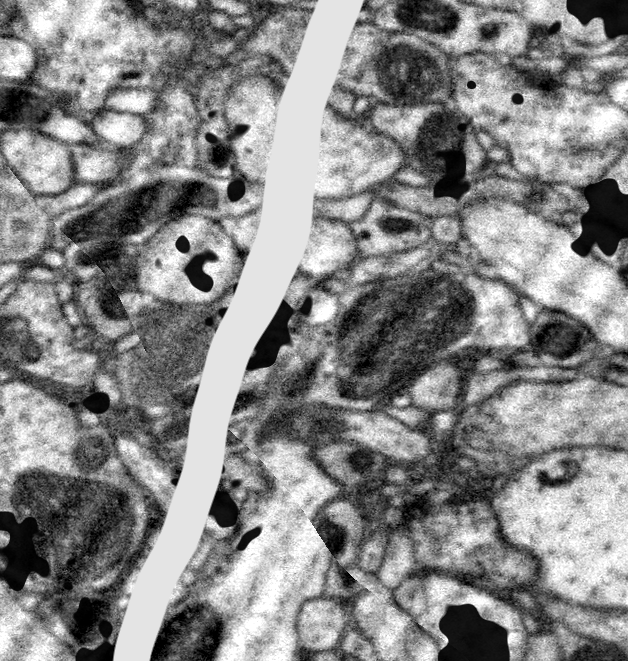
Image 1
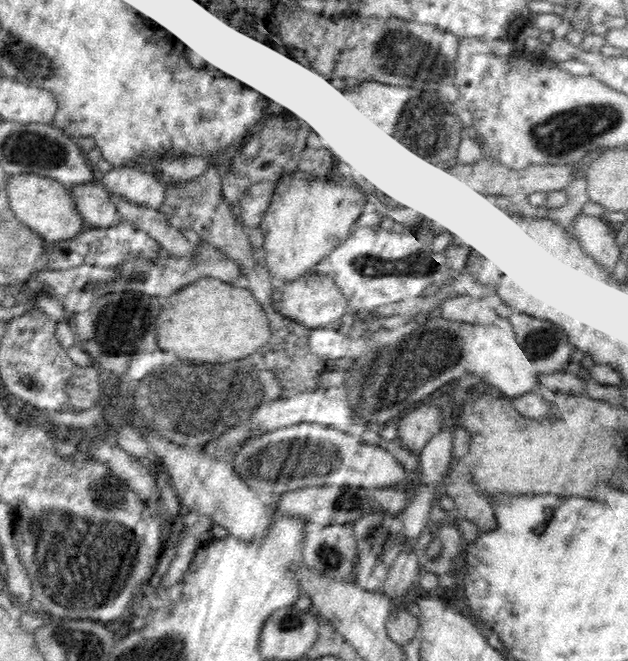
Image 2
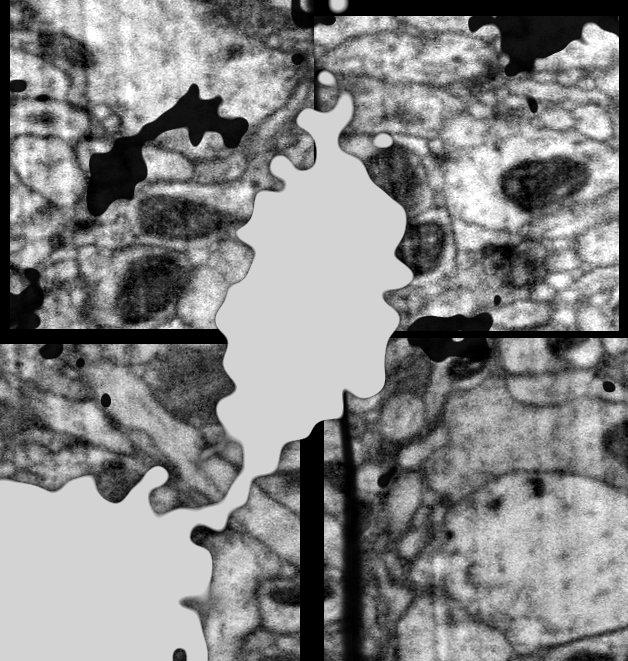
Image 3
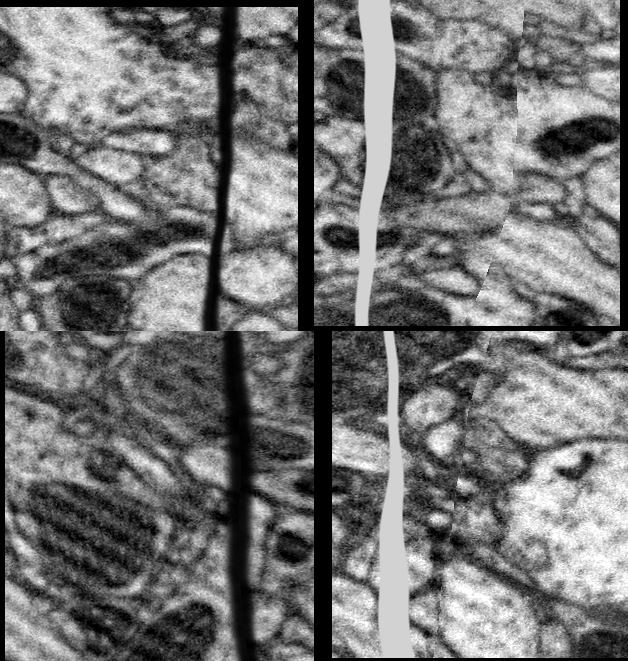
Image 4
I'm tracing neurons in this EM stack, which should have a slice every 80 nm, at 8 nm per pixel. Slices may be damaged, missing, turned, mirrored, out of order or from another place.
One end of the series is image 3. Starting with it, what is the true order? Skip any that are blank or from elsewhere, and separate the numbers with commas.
3, 2, 4, 1

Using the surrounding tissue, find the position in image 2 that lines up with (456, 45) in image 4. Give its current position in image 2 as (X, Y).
(471, 9)

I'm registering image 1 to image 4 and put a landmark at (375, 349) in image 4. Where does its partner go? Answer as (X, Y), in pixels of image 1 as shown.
(390, 334)

